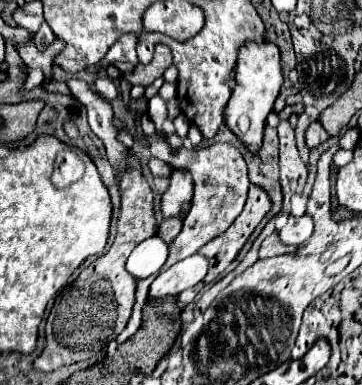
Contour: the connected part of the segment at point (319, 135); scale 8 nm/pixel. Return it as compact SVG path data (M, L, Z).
M318 121L308 127L308 131L306 131L306 145L308 145L310 149L322 145L326 139L328 139L328 133L322 129L322 125L320 125Z

